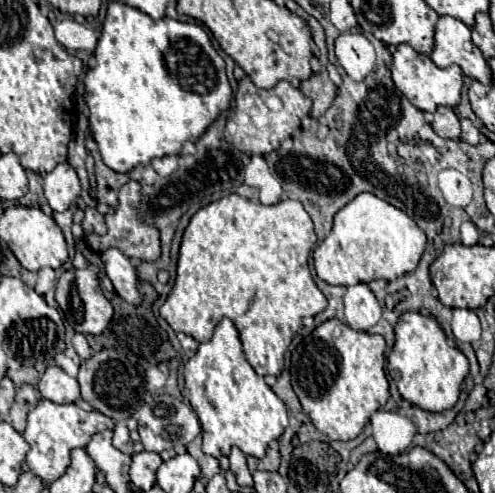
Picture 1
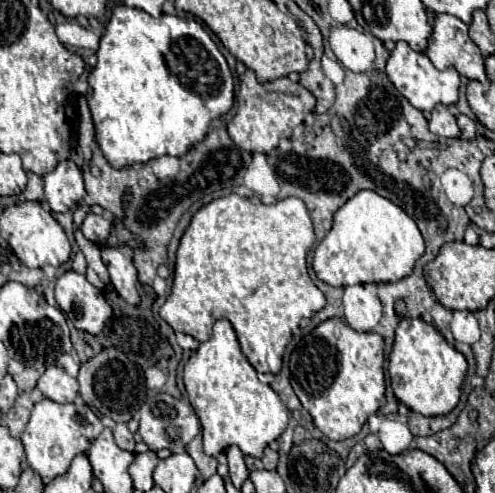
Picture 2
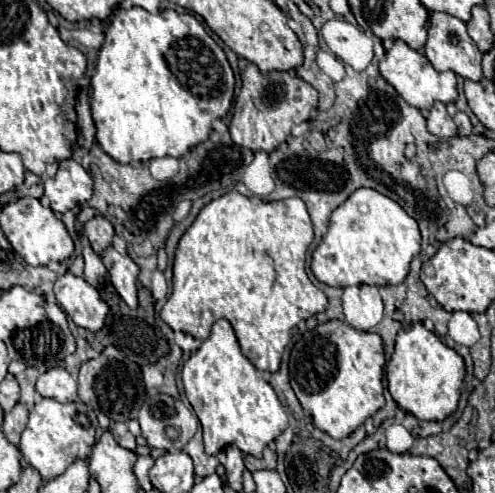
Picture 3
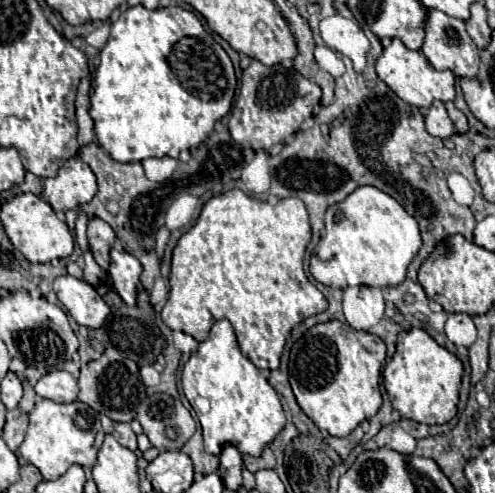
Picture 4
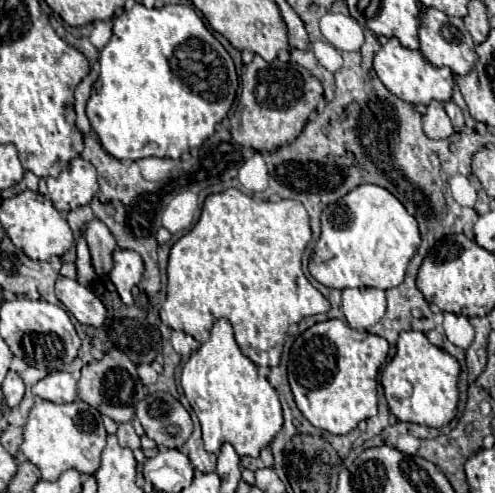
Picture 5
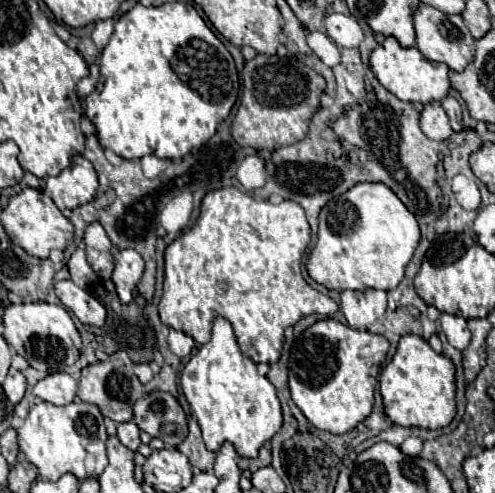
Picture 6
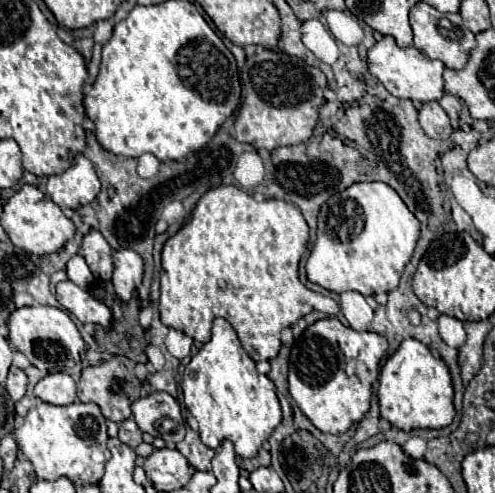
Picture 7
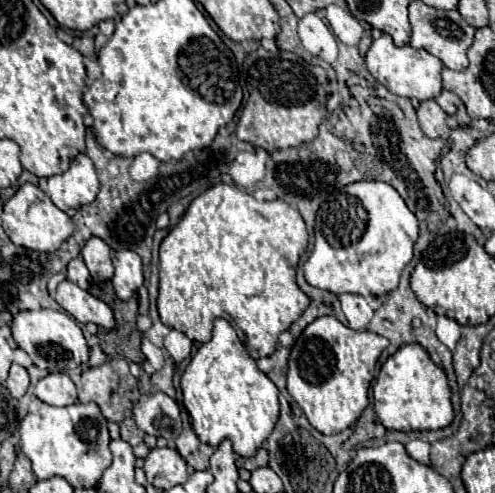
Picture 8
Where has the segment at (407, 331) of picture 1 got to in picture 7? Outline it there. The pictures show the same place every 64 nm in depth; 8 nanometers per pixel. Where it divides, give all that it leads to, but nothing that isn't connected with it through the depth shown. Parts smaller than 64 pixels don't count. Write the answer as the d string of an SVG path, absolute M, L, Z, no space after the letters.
M406 338L386 360L378 378L380 416L406 432L414 428L444 428L454 418L454 386L450 370L442 358L432 356L430 348L416 338Z

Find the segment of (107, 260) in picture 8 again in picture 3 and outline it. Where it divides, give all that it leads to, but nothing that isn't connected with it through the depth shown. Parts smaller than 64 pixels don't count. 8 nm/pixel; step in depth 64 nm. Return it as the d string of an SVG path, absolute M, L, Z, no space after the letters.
M94 216L84 222L84 236L90 240L94 252L102 254L112 244L114 226L104 216Z

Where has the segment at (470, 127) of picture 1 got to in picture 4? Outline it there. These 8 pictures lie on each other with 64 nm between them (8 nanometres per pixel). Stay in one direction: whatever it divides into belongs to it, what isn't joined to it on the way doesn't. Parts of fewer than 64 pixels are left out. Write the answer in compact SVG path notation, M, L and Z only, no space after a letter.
M446 102L446 110L448 110L448 114L450 114L454 126L458 128L458 134L468 132L468 120L466 120L466 116L464 116L452 102Z

